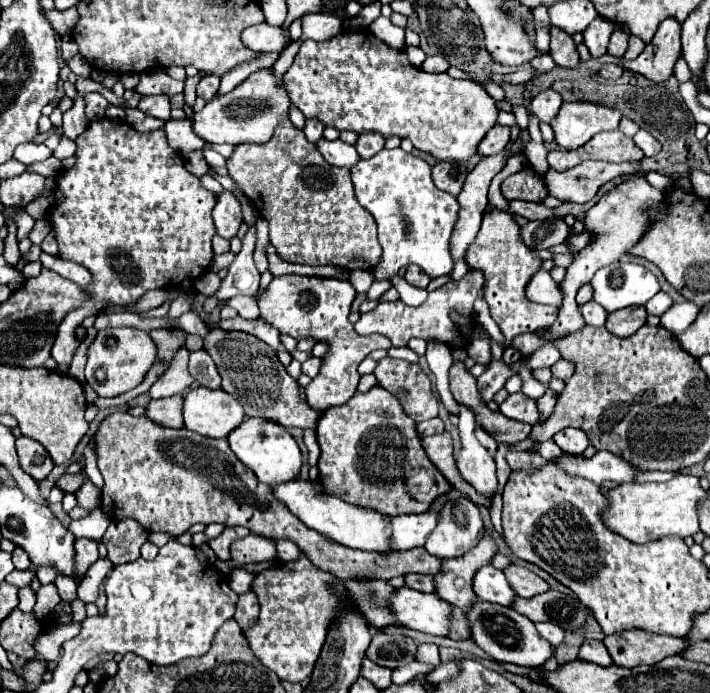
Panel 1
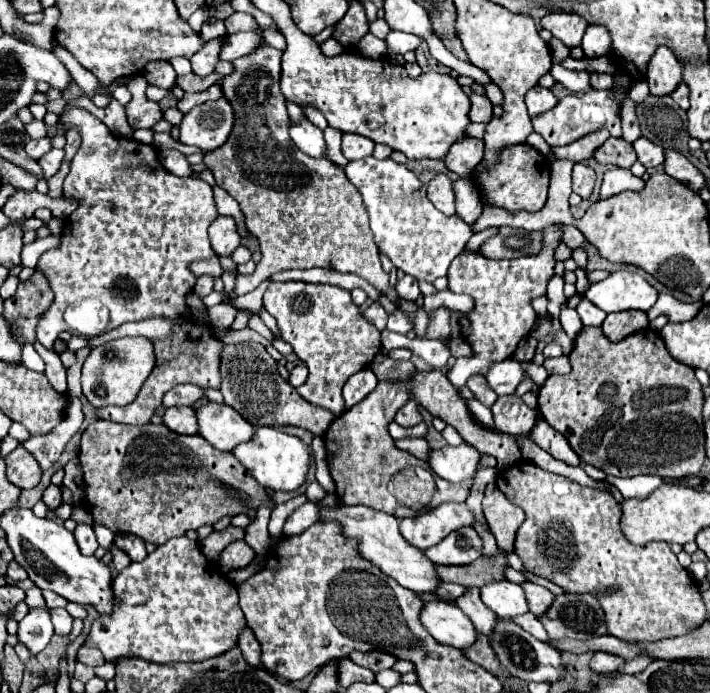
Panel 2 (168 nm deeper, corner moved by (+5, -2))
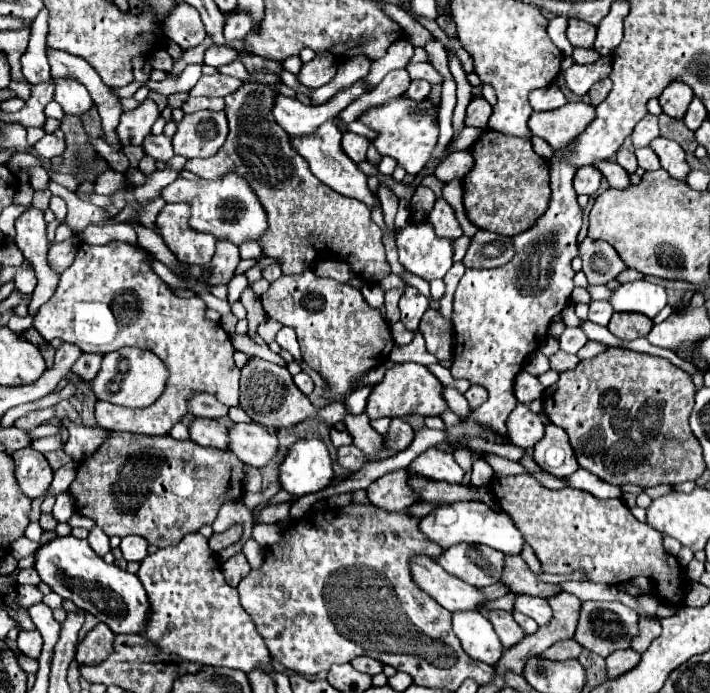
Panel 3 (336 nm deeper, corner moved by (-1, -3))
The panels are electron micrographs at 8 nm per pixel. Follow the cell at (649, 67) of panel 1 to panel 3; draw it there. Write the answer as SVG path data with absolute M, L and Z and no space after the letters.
M670 81L658 99L660 99L660 107L666 115L684 117L692 95L694 95L692 89L688 85L684 85L682 81Z

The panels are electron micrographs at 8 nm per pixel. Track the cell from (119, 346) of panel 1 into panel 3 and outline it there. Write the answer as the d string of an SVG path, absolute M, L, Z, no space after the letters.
M112 351L104 355L100 371L90 381L90 389L100 401L108 401L122 407L148 407L160 397L166 385L166 377L168 373L164 363L152 351L130 351L126 359L122 359L122 351Z

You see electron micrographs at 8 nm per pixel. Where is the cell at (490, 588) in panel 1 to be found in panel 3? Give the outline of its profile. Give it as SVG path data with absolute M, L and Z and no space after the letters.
M516 595L516 601L514 601L514 611L520 611L528 617L532 617L538 625L546 625L546 621L550 621L552 617L552 609L550 605L540 599L540 597L532 597L532 595Z

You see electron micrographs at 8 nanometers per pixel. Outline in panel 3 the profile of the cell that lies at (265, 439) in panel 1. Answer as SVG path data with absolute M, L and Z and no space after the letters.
M296 439L278 463L276 477L294 497L326 489L334 477L326 445L318 439Z

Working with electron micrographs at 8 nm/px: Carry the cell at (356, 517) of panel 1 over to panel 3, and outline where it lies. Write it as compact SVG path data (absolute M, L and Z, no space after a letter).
M422 553L412 555L410 573L412 581L448 611L478 609L478 605L484 603L484 597L478 593L476 587L446 573L434 557L426 557Z

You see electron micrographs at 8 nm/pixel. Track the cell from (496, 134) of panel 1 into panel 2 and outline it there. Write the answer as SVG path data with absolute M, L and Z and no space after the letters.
M464 136L452 144L444 162L450 172L458 174L460 178L468 178L472 170L480 164L482 156L484 156L484 142Z

